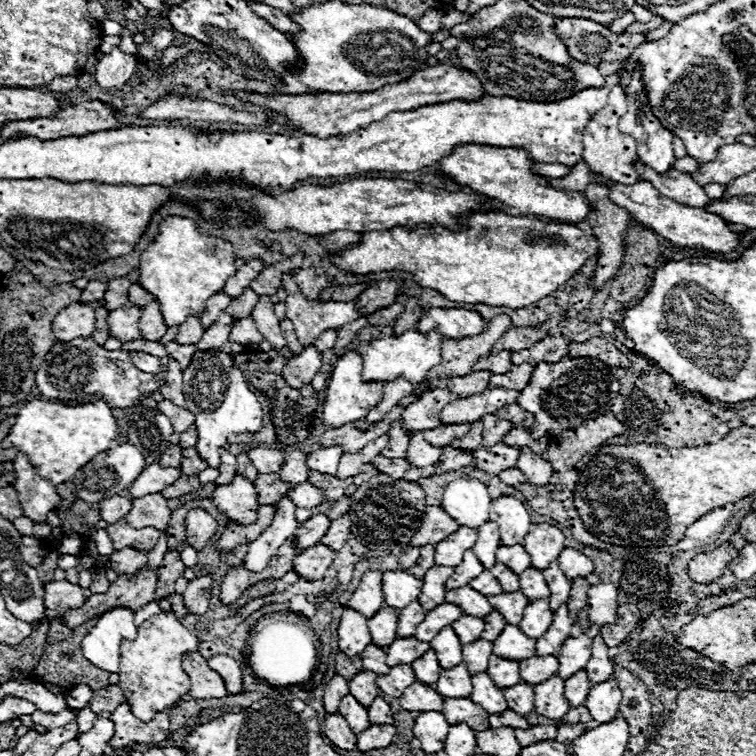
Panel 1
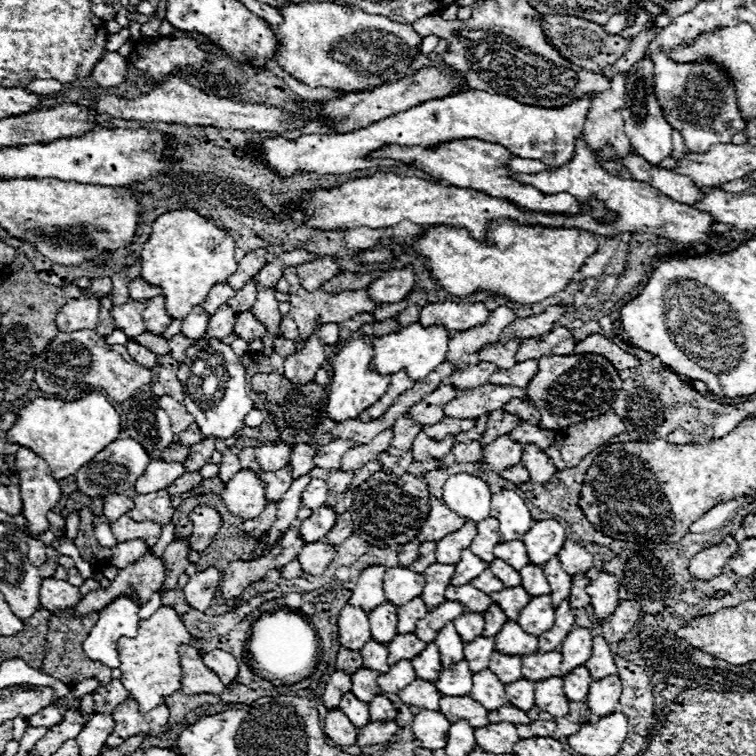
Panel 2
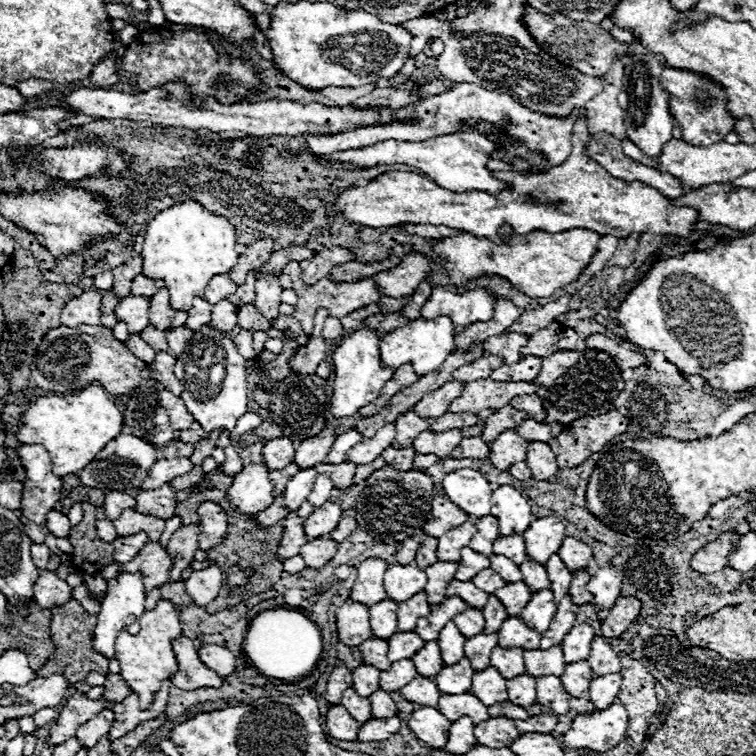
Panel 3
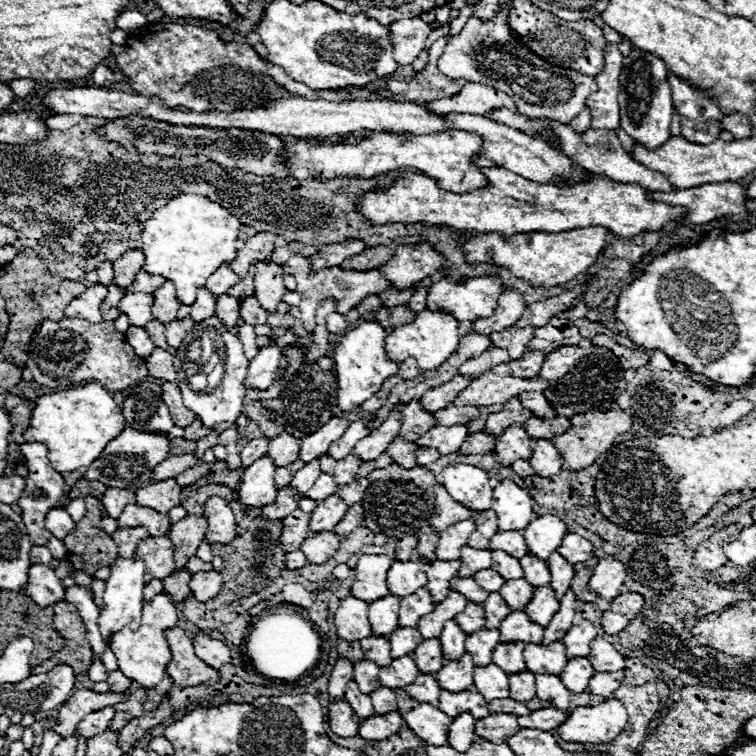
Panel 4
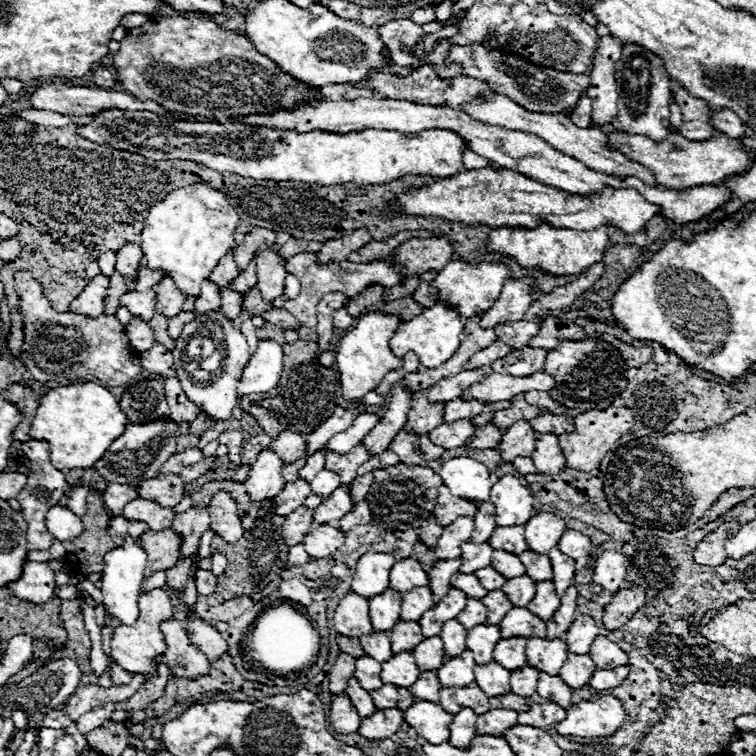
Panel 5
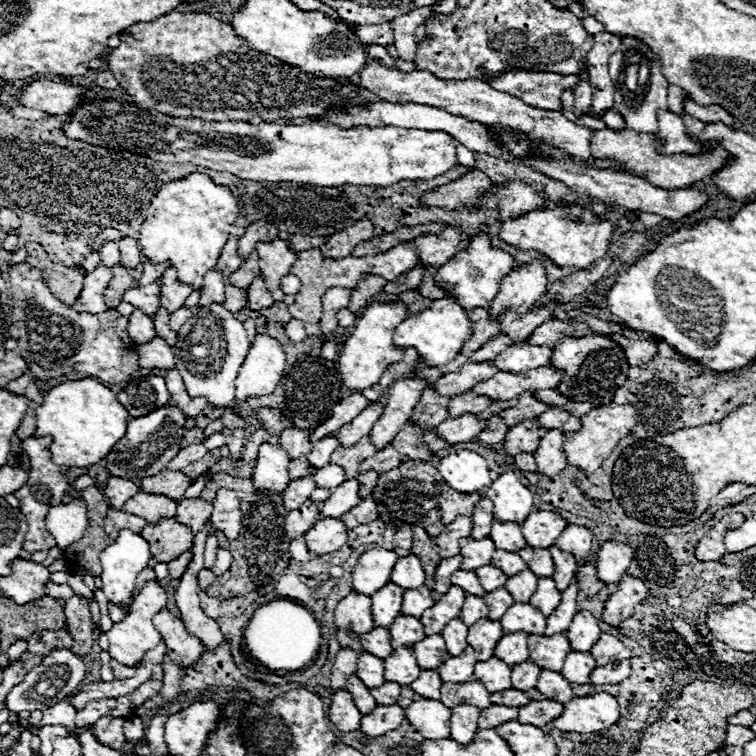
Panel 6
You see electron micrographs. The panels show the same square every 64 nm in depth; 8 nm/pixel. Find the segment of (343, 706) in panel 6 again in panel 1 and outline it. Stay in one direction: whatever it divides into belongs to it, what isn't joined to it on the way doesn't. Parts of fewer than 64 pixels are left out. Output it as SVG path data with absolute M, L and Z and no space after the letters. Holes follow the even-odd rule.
M338 712L326 716L324 726L322 726L322 732L324 732L324 736L328 736L338 748L356 750L356 734L354 734L352 728L348 726L346 718L340 716Z

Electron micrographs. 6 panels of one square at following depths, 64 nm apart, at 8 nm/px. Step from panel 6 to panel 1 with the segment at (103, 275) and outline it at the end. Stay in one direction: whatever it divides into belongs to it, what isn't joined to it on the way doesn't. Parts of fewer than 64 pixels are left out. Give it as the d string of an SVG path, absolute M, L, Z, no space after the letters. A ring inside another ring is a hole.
M72 302L54 318L54 332L58 340L72 340L76 336L90 336L96 328L96 310L90 304Z

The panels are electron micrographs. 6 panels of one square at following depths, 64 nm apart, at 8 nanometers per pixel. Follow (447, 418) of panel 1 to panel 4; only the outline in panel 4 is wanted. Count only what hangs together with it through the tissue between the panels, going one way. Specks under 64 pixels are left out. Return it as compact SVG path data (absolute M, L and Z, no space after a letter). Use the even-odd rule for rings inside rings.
M492 372L472 380L472 384L460 392L454 400L456 406L490 406L490 404L506 404L510 398L522 392L544 392L550 386L542 376L534 376L530 380L514 378L514 376L496 376Z

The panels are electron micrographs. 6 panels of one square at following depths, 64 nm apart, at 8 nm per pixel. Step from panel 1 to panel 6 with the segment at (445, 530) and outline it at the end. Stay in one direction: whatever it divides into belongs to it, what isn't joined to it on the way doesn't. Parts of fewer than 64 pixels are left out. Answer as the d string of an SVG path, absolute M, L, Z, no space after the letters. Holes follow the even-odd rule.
M444 484L442 496L438 500L438 508L442 512L442 522L450 524L452 520L456 520L456 516L472 516L472 510L480 498L482 498L480 492L464 494L464 492L456 492L454 488Z

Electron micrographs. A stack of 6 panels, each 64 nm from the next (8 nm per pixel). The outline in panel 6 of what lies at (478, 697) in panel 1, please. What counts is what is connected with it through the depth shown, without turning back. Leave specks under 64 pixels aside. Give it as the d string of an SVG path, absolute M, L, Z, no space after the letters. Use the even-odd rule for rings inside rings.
M492 656L492 660L476 662L474 676L488 688L488 692L500 692L510 688L510 666L504 664L504 660Z

